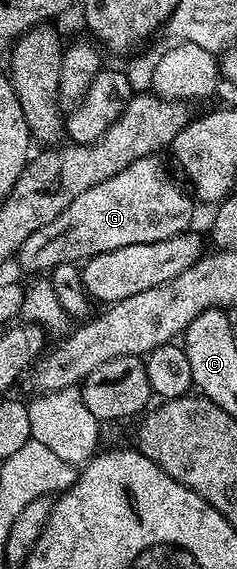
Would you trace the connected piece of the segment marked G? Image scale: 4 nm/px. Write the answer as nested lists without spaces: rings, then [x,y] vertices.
[[[151,156],[136,160],[128,164],[124,172],[112,176],[112,180],[103,180],[96,184],[96,188],[88,188],[88,192],[76,196],[76,200],[72,200],[72,204],[68,204],[68,208],[64,208],[64,212],[56,216],[56,220],[44,224],[44,228],[36,228],[36,232],[32,232],[28,240],[24,240],[24,244],[18,249],[16,262],[26,270],[52,272],[65,262],[82,264],[98,254],[112,252],[116,248],[128,248],[128,244],[152,244],[156,240],[168,240],[177,234],[187,233],[191,229],[190,221],[194,218],[195,199],[178,187],[177,180],[170,175],[171,167],[166,167],[160,159],[161,157]]]

